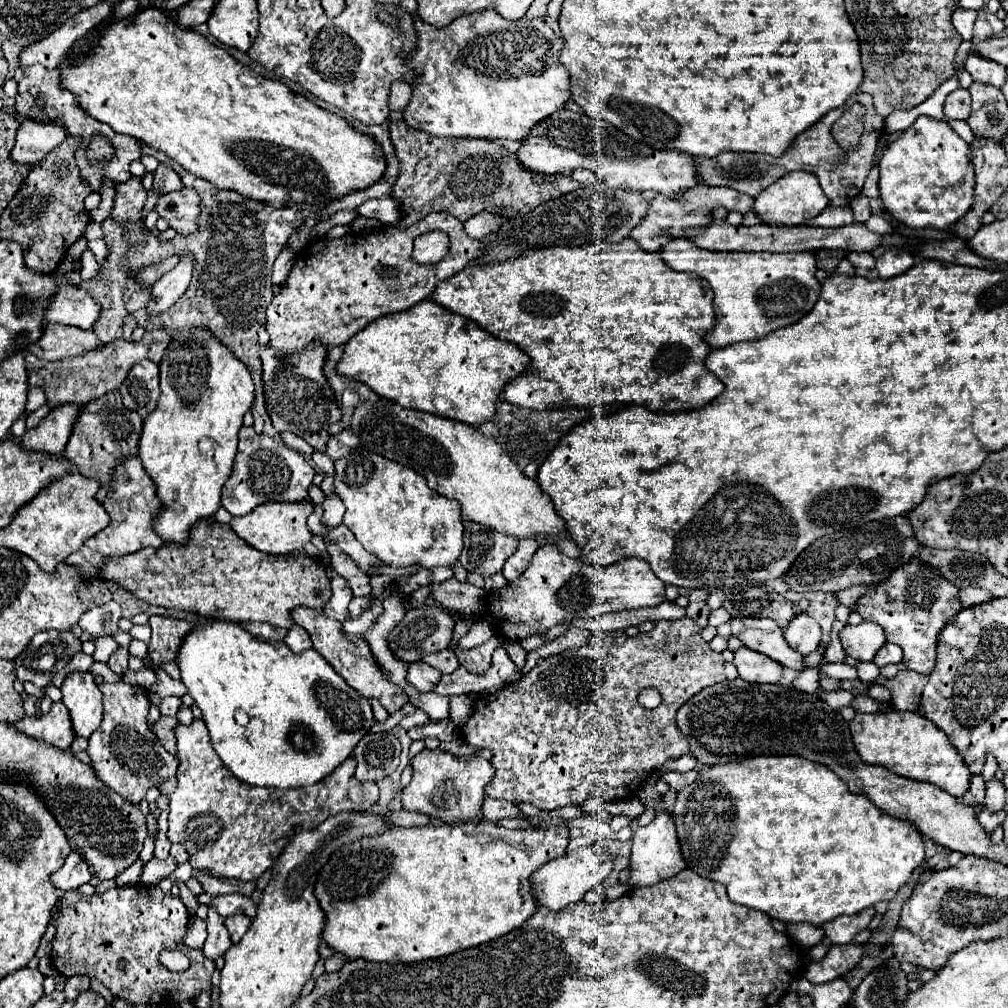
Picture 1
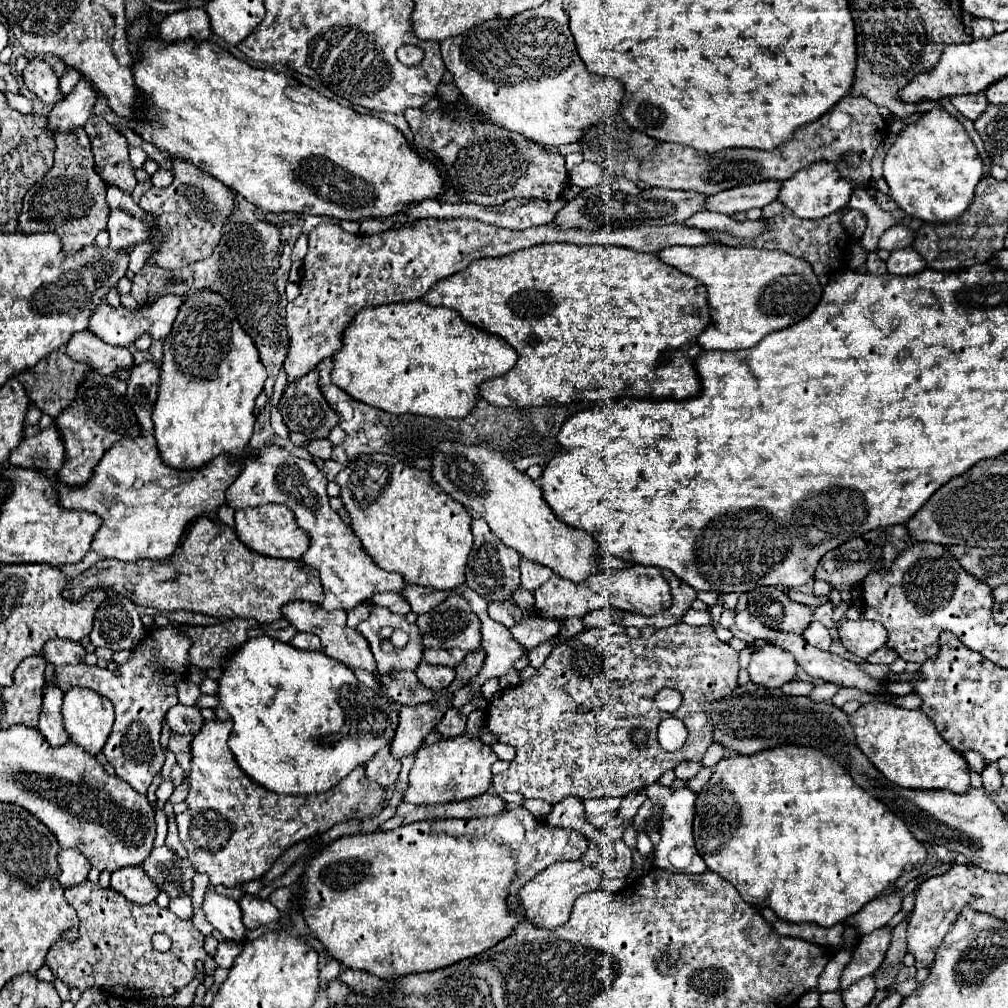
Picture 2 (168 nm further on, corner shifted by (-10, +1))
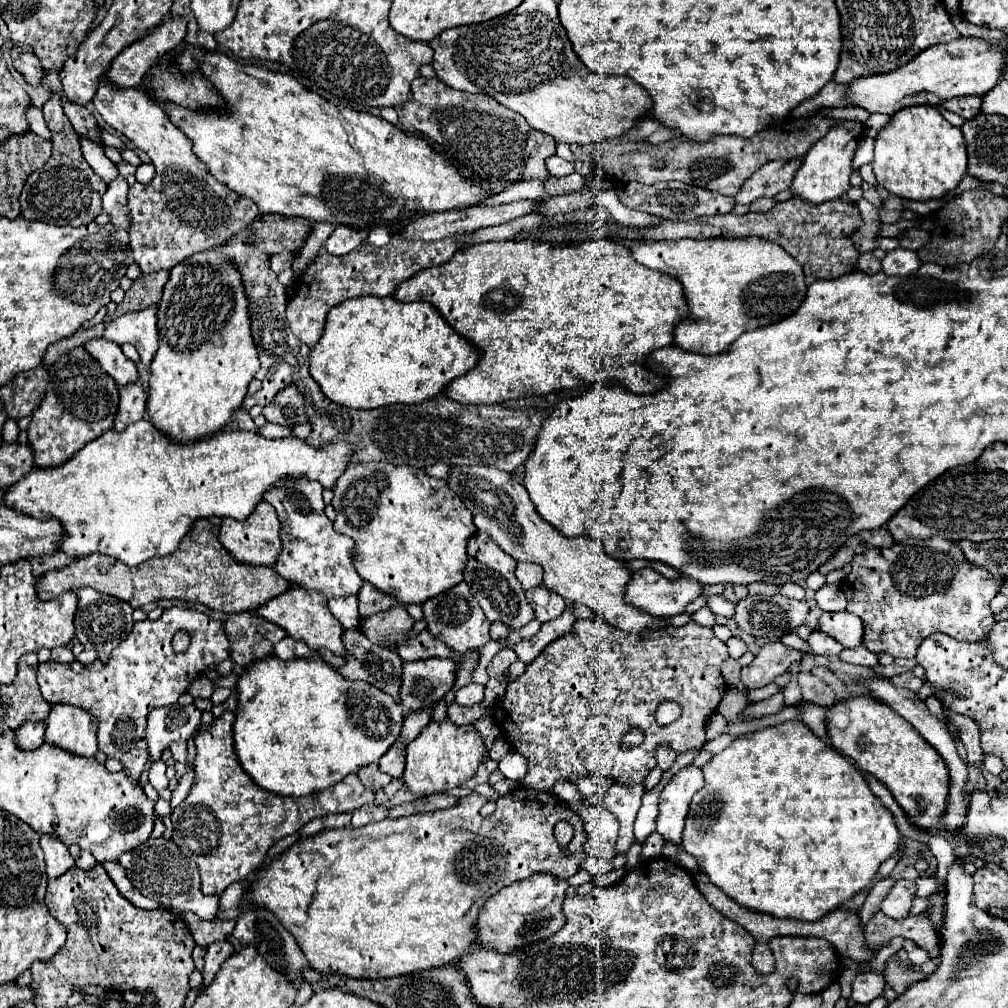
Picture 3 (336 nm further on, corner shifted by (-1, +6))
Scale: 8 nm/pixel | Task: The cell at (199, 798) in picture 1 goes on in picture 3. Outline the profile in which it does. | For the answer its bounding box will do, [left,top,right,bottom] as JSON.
[172,711,374,895]

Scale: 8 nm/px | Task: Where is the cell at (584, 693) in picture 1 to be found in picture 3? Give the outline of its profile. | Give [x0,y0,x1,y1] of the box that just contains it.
[492,619,728,793]

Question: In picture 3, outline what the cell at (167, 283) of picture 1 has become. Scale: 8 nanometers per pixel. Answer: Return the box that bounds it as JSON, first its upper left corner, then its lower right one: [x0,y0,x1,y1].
[102,305,158,367]

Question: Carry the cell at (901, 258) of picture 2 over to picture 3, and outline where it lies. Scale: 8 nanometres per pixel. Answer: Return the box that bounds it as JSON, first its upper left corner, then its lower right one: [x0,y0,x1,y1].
[882,247,920,275]

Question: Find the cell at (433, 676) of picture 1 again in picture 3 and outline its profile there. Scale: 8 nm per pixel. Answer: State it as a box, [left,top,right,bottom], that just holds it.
[400,659,456,711]

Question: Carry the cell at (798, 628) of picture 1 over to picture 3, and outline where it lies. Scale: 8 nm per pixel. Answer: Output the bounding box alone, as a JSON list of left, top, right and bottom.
[808,631,844,655]

